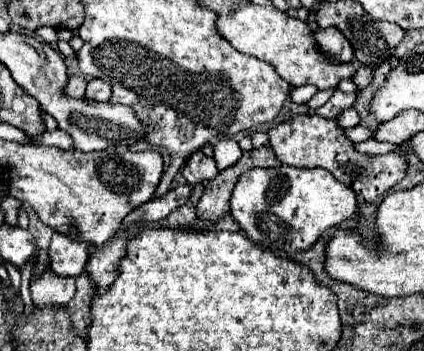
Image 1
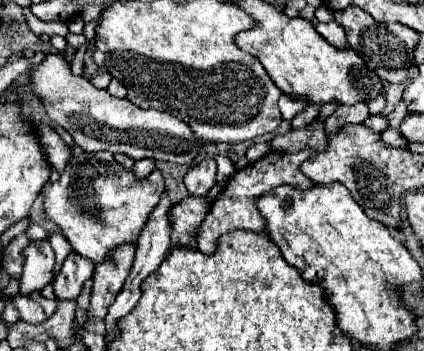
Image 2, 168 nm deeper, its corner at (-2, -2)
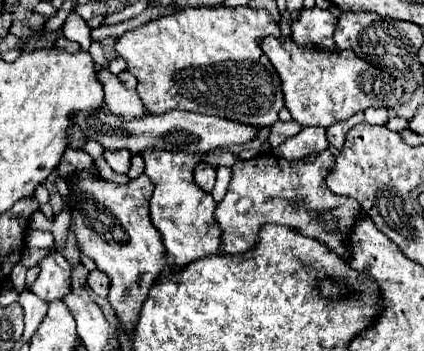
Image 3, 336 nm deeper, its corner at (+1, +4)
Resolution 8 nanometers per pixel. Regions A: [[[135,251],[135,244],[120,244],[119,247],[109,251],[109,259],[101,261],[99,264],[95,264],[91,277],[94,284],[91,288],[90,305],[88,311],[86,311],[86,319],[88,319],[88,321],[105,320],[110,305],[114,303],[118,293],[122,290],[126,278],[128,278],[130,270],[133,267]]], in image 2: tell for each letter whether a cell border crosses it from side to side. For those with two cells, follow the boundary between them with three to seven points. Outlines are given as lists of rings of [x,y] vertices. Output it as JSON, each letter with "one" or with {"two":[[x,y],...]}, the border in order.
{"A":"one"}

